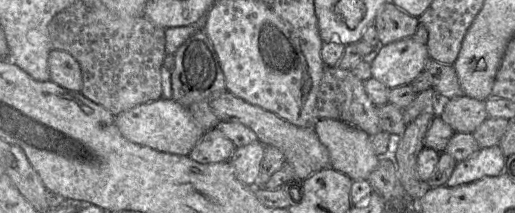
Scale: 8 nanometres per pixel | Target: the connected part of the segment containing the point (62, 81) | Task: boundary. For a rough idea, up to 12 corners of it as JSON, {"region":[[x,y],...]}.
{"region":[[66,51],[48,56],[50,81],[75,92],[83,86],[79,63]]}

